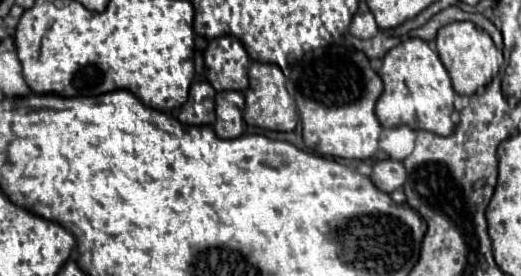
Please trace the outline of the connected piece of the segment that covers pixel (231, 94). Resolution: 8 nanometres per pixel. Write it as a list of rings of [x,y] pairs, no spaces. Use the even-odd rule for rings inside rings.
[[[222,91],[216,95],[216,123],[214,131],[222,139],[236,139],[244,133],[243,110],[245,98],[236,91]]]

